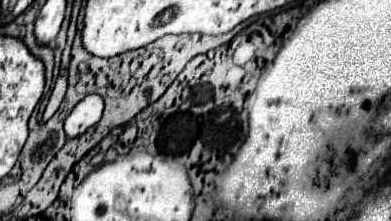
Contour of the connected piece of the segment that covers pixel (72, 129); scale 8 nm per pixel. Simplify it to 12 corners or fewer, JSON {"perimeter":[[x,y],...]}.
{"perimeter":[[87,95],[65,119],[67,137],[85,133],[101,119],[103,99]]}

